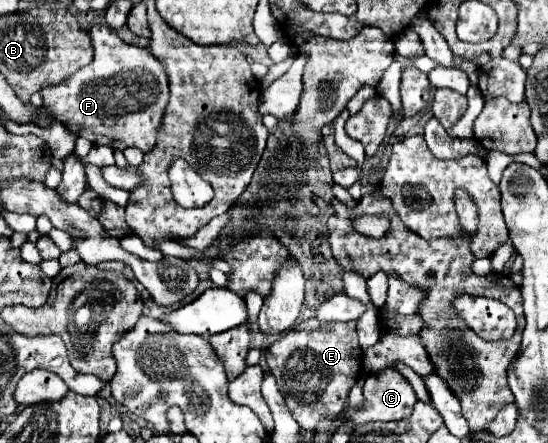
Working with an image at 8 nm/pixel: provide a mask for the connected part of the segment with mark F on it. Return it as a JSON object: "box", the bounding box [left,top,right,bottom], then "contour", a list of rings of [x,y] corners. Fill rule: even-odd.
{"box":[41,24,169,152],"contour":[[[95,24],[89,32],[95,58],[65,82],[41,88],[43,106],[75,136],[83,136],[95,144],[125,150],[129,146],[141,152],[155,148],[159,124],[163,124],[163,110],[167,108],[169,86],[163,62],[159,62],[147,48],[123,42],[111,28]]]}

